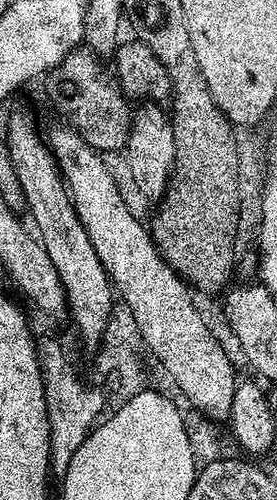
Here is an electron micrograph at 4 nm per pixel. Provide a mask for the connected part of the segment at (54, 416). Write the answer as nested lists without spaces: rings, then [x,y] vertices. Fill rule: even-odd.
[[[54,340],[41,341],[38,344],[38,361],[42,367],[44,398],[50,423],[50,474],[55,481],[60,482],[66,477],[72,454],[80,450],[80,442],[90,436],[100,417],[107,411],[107,393],[102,393],[98,388],[88,388],[78,377],[78,372],[74,369],[73,362],[66,357],[65,350]]]

